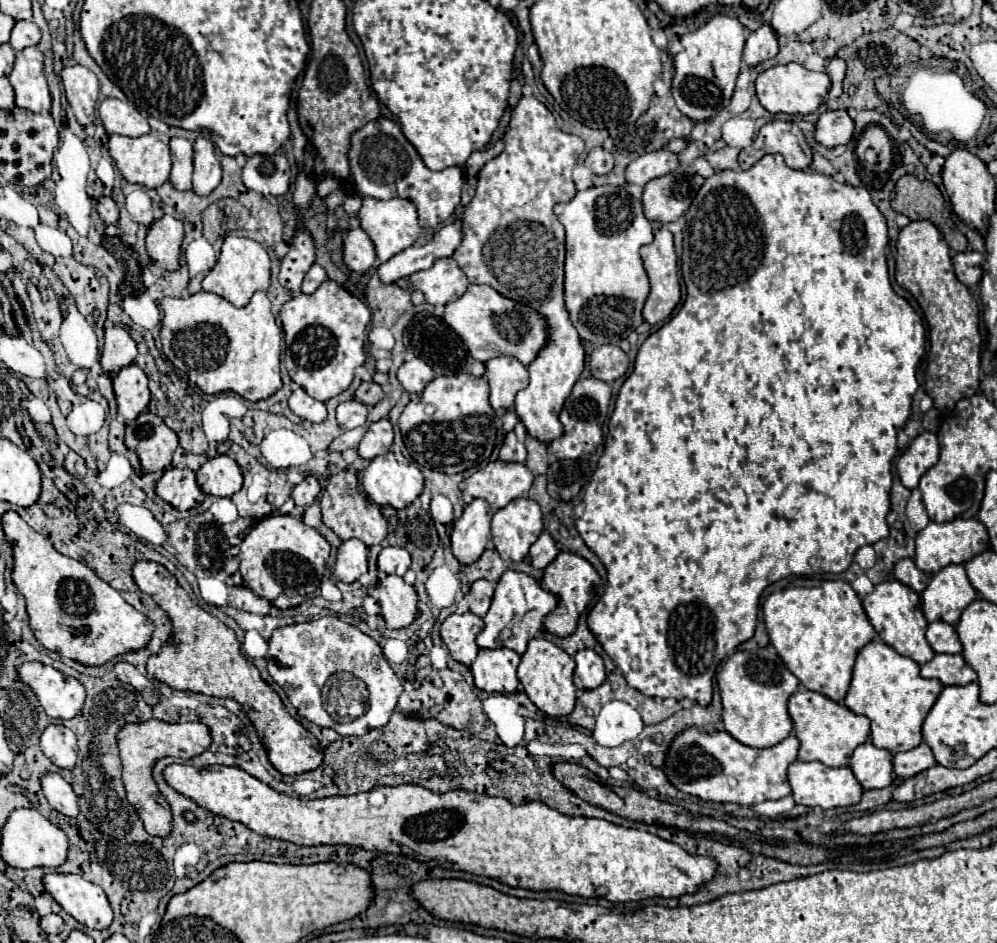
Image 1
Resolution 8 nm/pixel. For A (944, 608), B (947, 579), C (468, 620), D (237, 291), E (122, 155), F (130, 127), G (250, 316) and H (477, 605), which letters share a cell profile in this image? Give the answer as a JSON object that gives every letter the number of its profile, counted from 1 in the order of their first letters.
{"A":1,"B":1,"C":2,"D":3,"E":4,"F":5,"G":6,"H":7}

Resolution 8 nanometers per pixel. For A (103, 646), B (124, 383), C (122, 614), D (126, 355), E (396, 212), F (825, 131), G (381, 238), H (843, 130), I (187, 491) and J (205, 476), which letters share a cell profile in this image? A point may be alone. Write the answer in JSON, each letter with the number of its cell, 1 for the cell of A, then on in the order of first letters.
{"A":1,"B":2,"C":1,"D":3,"E":4,"F":5,"G":4,"H":5,"I":6,"J":7}

